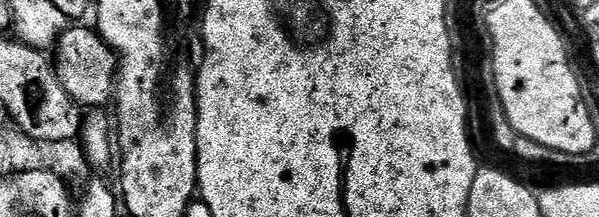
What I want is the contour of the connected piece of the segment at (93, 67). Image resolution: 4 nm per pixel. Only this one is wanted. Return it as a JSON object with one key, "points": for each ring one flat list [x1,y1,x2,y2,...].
{"points":[[71,25,59,36,57,52,59,59,54,60,55,72,65,89,65,93,71,99,72,104,80,108,95,107,91,109,103,109,112,102,115,94,115,73,117,60,111,46,99,36,98,30,90,26]]}

